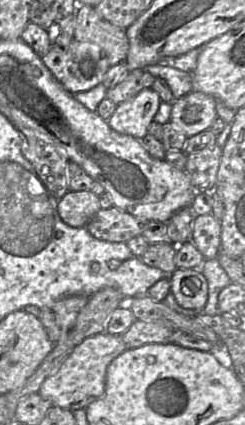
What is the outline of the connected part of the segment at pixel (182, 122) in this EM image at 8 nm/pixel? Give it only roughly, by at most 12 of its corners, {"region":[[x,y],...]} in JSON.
{"region":[[193,90],[174,101],[170,122],[188,138],[209,130],[217,100]]}

